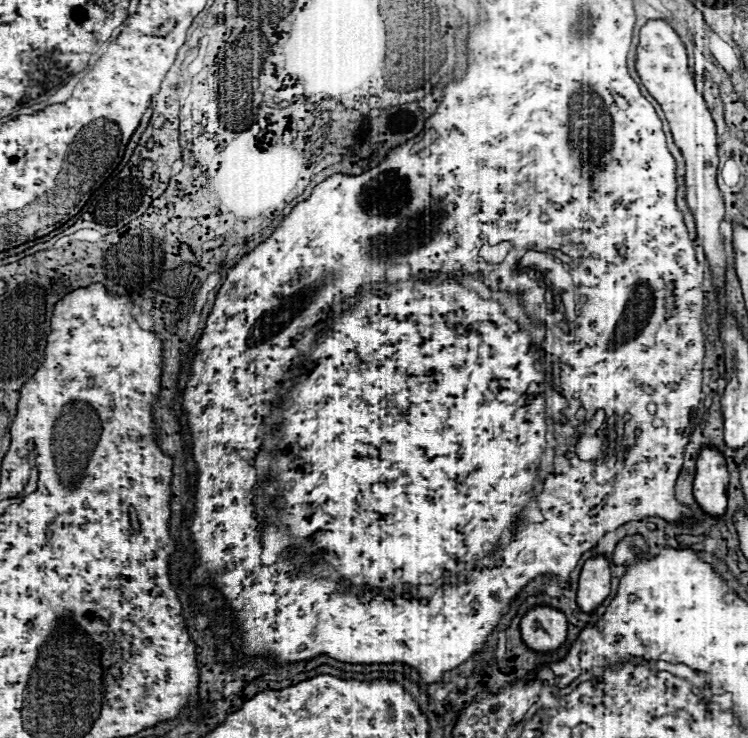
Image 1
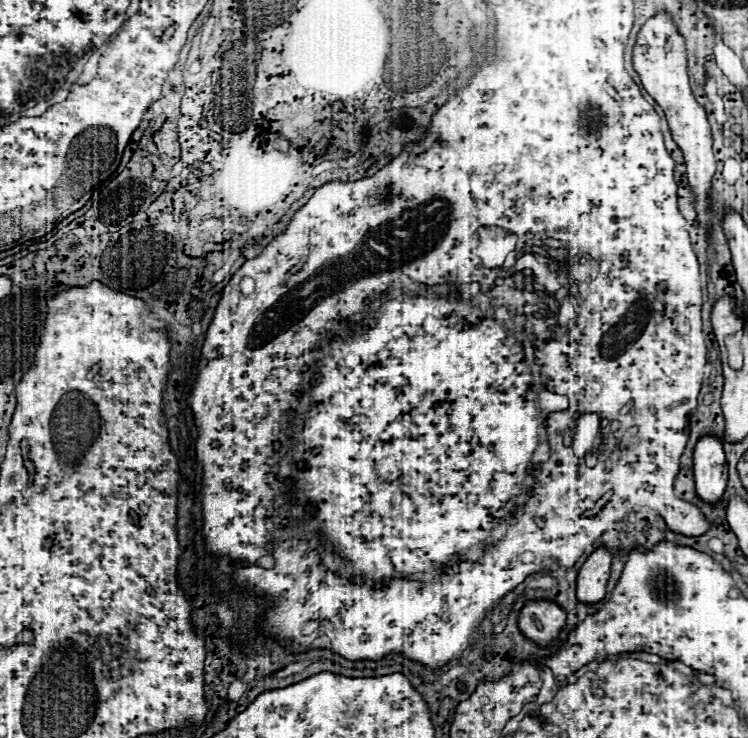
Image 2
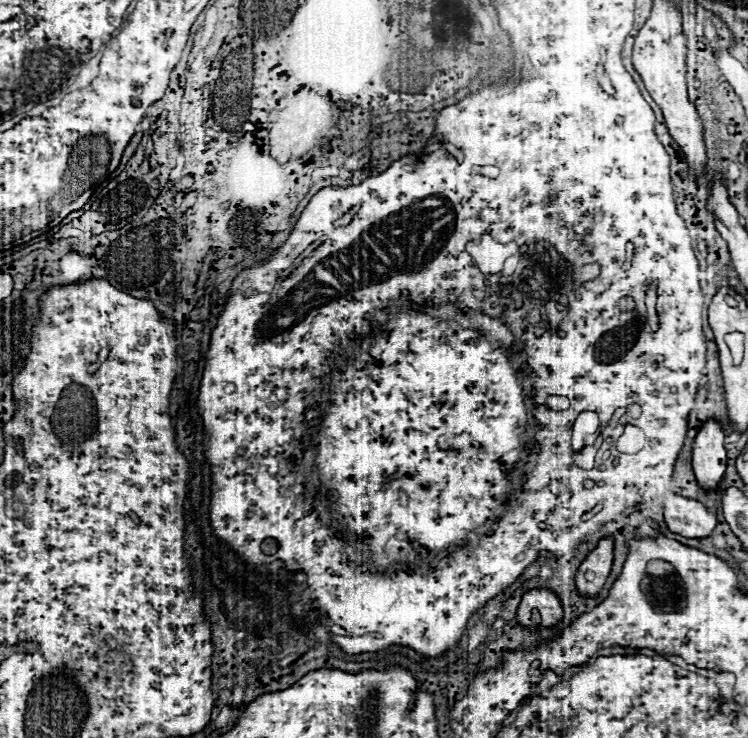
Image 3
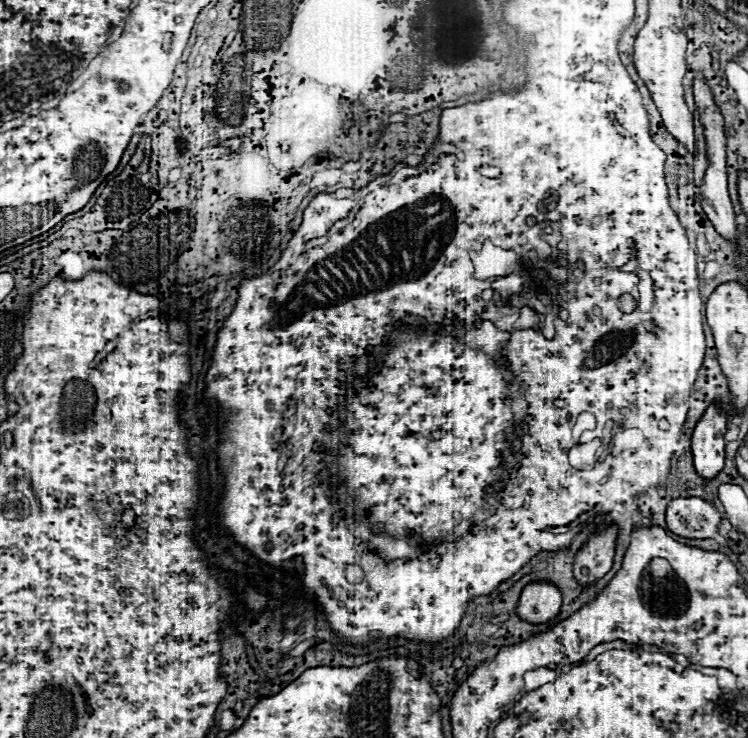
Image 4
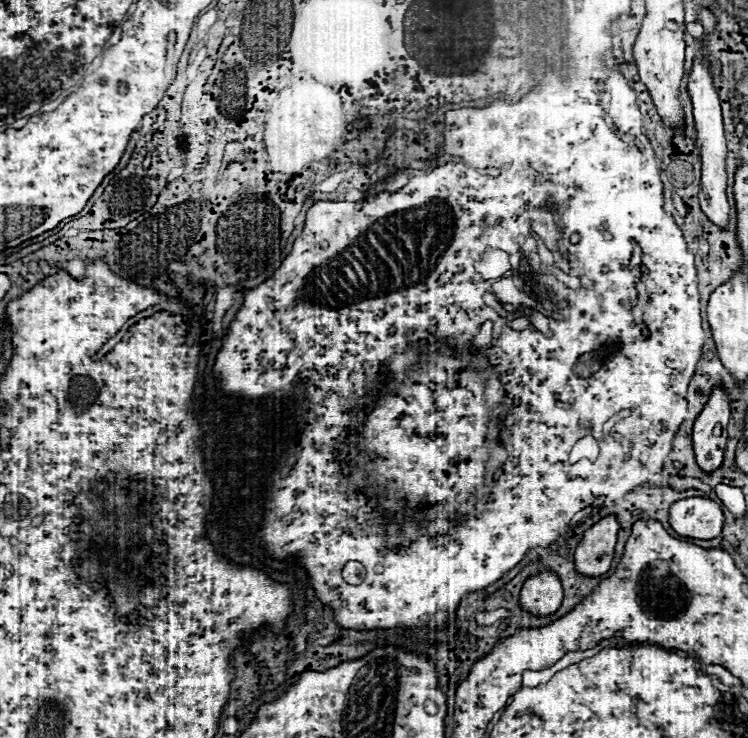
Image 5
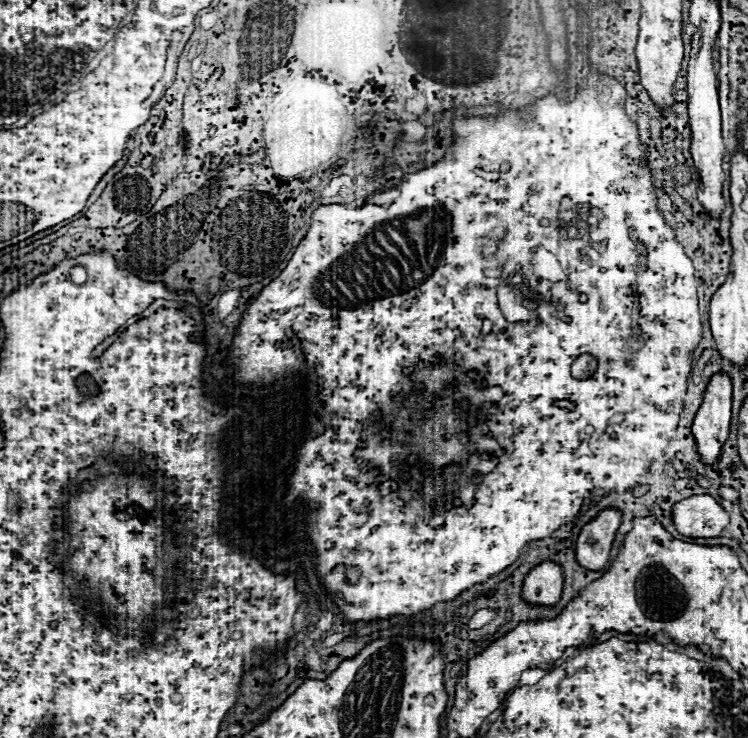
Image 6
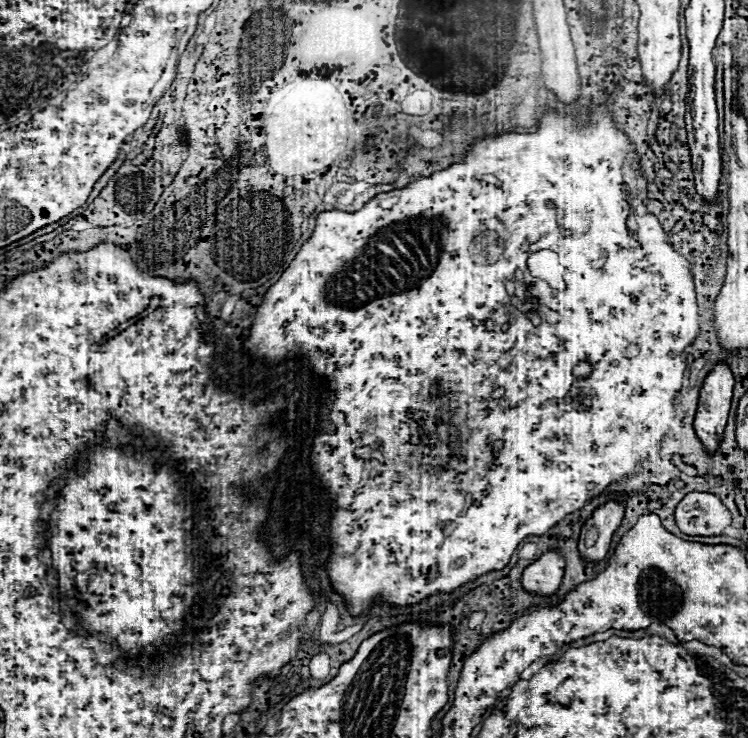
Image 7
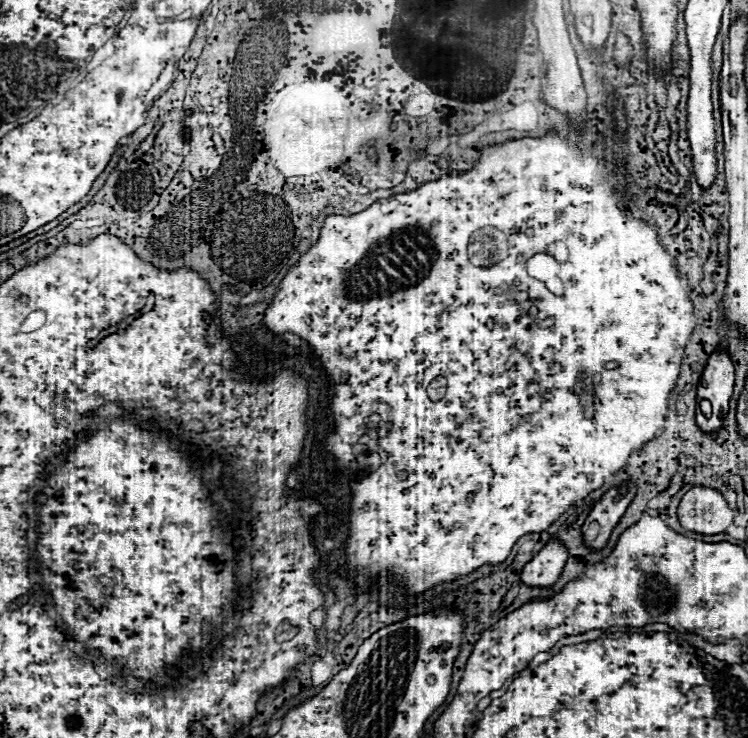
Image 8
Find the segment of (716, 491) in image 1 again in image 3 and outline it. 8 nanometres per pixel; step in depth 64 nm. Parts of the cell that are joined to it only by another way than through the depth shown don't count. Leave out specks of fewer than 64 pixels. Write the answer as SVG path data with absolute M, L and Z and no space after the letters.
M706 420L692 444L692 466L698 484L704 490L718 488L724 468L726 468L726 450L724 450L724 428L718 420Z

